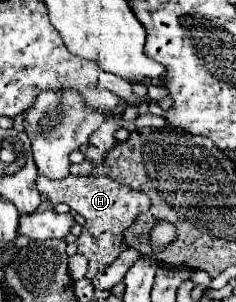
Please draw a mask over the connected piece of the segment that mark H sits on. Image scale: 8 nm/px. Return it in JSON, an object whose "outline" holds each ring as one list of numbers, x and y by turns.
{"outline":[[41,174,37,178,37,190,51,204,65,202,71,206,71,210,85,218,83,232,77,238,77,252,89,260,89,270,85,276,87,280,95,280,95,274,101,268,117,260,117,256,127,248,123,232,135,222,137,214,149,208,149,198,145,194,105,176,67,176,61,180,51,180]]}

